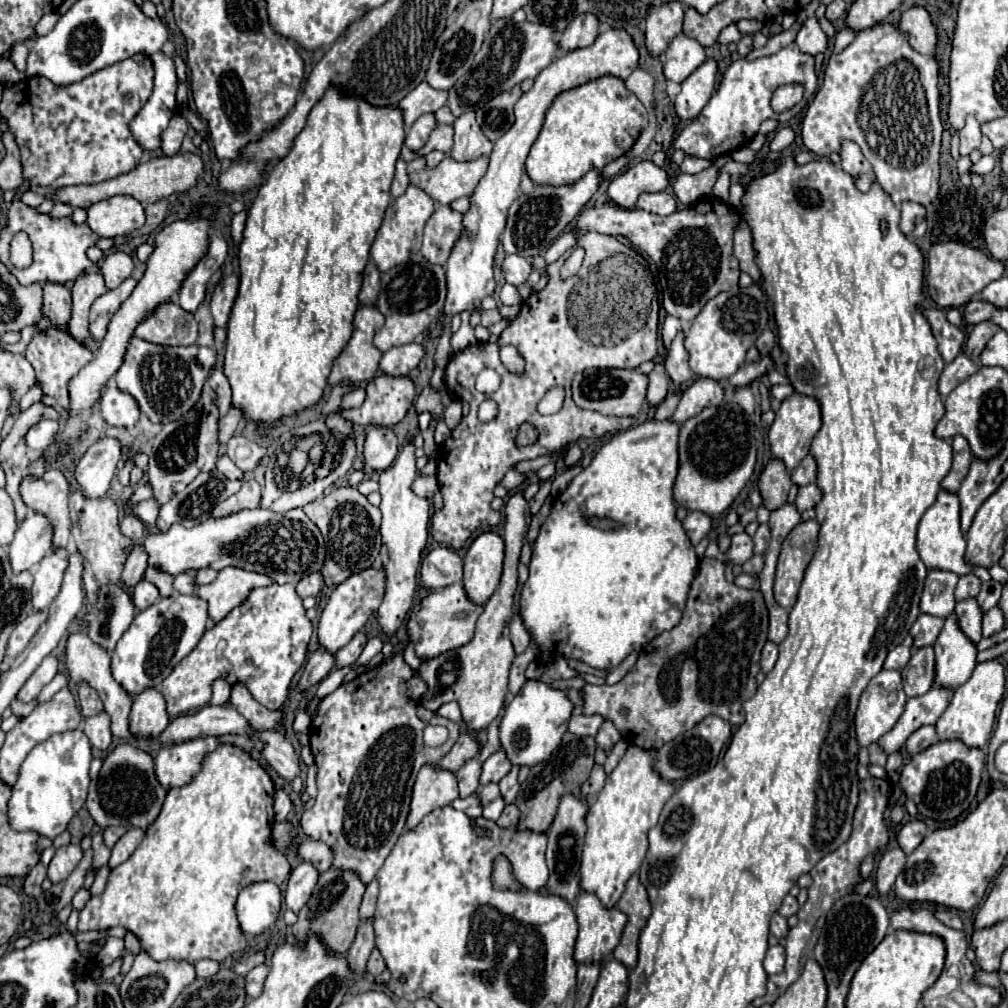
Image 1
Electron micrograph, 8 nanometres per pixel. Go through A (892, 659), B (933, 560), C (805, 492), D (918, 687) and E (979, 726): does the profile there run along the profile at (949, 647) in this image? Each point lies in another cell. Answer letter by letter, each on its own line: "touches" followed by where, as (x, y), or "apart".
A: apart
B: apart
C: apart
D: touches (934, 665)
E: touches (967, 678)

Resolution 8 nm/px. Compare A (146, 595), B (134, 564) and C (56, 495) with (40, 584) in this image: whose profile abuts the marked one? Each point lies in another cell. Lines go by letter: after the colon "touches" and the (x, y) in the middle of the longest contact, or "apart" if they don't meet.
A: apart
B: apart
C: touches (59, 548)

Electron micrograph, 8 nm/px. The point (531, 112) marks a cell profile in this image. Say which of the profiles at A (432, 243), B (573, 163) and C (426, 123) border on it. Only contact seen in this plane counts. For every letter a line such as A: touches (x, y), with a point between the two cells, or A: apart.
A: touches (456, 239)
B: touches (551, 104)
C: apart

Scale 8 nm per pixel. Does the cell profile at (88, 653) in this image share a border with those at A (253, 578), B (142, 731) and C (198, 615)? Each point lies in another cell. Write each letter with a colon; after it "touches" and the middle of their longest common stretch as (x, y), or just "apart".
A: apart
B: touches (128, 723)
C: touches (115, 678)

